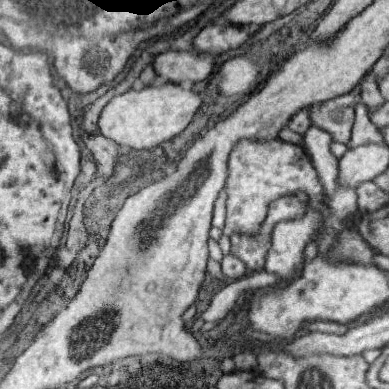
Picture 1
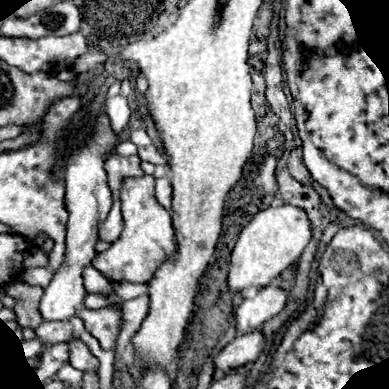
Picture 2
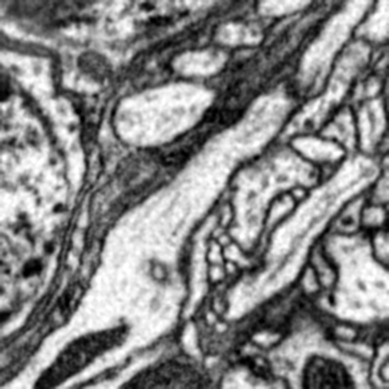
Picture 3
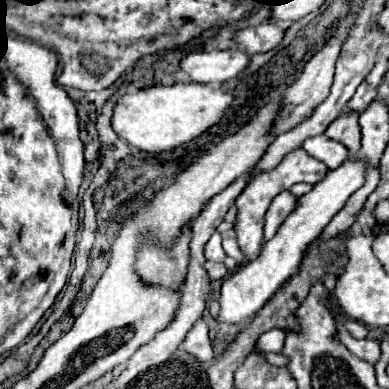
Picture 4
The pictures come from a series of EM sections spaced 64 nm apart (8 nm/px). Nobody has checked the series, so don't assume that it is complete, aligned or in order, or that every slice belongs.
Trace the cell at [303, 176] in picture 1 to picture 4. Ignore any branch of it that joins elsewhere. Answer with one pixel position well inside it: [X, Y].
[298, 167]

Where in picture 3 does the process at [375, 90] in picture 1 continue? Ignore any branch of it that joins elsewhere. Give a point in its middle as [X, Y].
[372, 121]

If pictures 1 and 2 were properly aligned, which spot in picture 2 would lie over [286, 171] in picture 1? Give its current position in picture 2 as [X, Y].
[126, 259]

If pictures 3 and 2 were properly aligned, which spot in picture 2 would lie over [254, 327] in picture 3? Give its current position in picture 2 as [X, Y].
[79, 107]

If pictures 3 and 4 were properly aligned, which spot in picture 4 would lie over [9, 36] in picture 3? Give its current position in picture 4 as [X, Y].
[11, 28]

